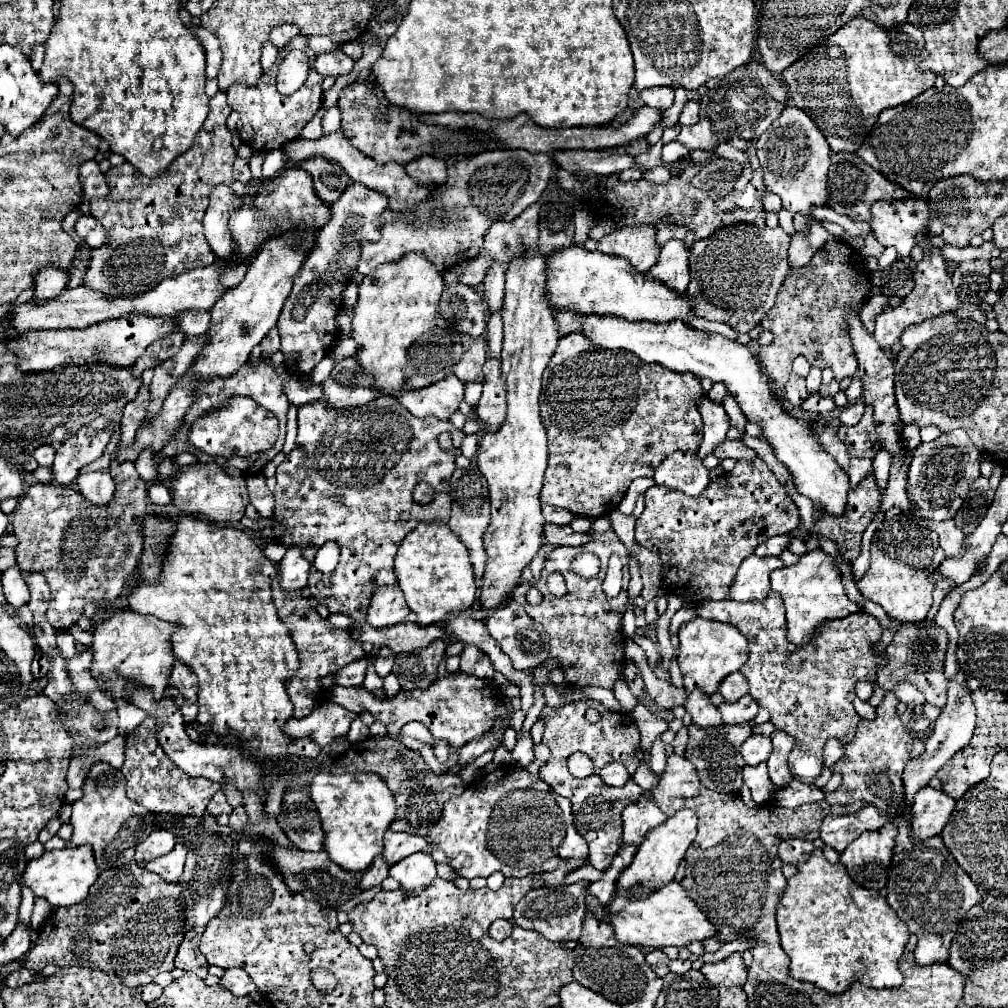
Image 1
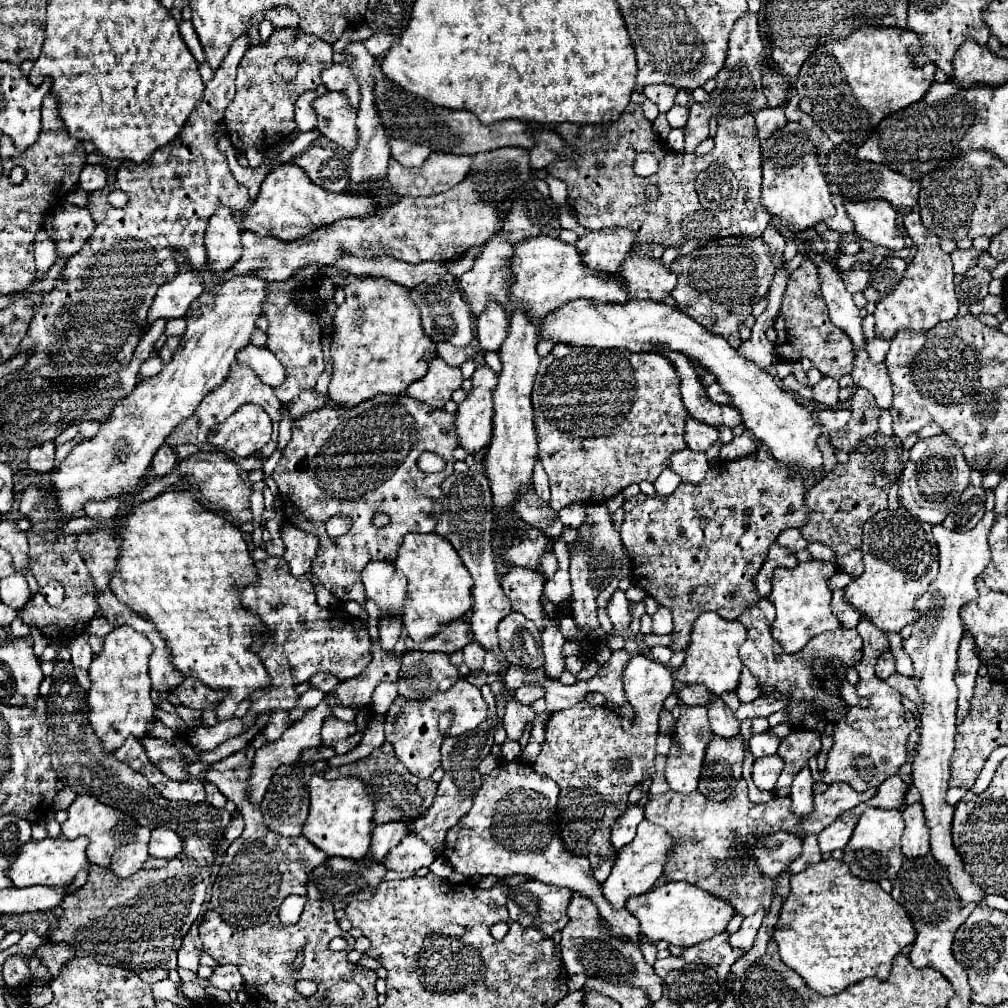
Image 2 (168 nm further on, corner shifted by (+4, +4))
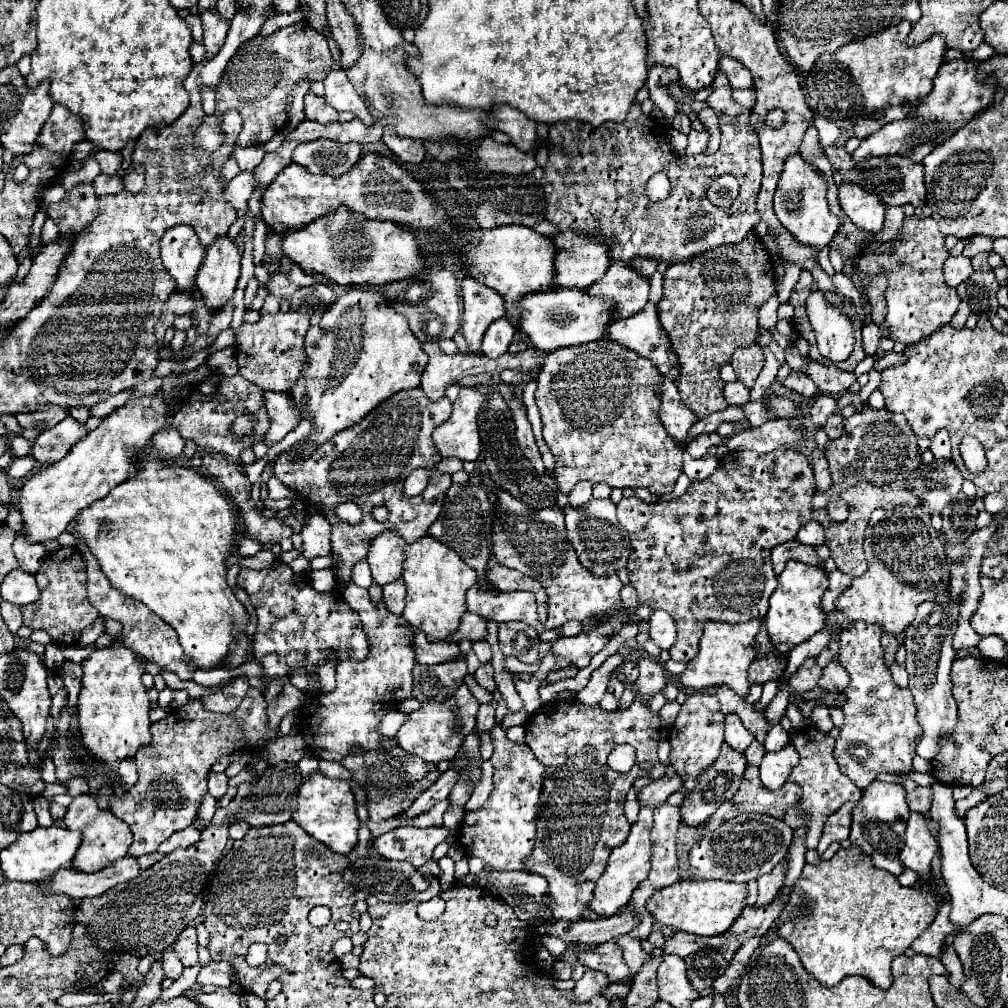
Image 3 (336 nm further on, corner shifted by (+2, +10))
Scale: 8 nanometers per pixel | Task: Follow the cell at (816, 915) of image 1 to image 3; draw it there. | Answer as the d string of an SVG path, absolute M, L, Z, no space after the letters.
M850 846L818 866L804 866L778 918L778 936L792 944L804 968L824 986L858 974L888 990L892 960L910 948L934 916L936 898L928 890L900 886L896 876L872 866L872 858Z

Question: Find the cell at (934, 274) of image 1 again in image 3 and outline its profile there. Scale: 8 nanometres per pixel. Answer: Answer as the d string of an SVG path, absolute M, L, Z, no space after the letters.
M828 204L832 212L840 218L840 232L832 240L832 248L838 248L844 260L850 260L856 270L886 270L888 286L886 286L886 302L888 314L884 326L890 328L890 338L904 344L914 344L944 324L952 320L960 306L960 296L956 290L944 284L942 266L948 258L948 250L944 248L944 236L938 230L936 220L932 218L916 218L910 216L904 220L904 234L900 232L900 240L892 240L890 244L876 244L872 236L866 236L864 230L854 226L840 210L838 204Z

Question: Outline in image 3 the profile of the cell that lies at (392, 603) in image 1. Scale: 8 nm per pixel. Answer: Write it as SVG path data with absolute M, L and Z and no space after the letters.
M382 532L372 540L368 550L368 562L372 570L372 580L380 586L394 582L402 576L406 542L396 532Z

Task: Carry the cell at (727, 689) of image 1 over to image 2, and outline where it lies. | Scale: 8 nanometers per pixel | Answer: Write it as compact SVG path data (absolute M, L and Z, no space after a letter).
M746 666L742 668L742 674L740 674L740 684L738 688L734 690L734 694L738 696L740 702L752 702L760 696L760 686L758 686L758 680L746 670Z

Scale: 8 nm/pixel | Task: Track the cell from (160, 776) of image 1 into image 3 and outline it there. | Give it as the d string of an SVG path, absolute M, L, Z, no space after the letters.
M128 758L126 762L120 764L118 776L120 776L120 780L122 780L122 784L126 788L132 788L132 784L136 782L136 764L134 764L134 758Z

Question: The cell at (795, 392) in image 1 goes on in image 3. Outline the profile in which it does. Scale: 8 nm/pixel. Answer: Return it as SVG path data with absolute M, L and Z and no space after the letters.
M790 372L788 374L788 378L782 382L786 388L790 388L790 390L794 390L794 392L798 392L800 396L804 396L804 398L810 398L810 396L814 396L816 394L816 386L814 386L814 382L812 382L812 378L810 376L806 376L806 374L800 374L800 372Z

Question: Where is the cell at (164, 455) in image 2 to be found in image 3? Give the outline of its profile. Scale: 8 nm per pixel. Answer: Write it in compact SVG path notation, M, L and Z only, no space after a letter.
M166 426L164 430L158 430L152 436L152 444L154 444L154 450L158 452L160 460L174 460L182 454L184 438L180 436L180 432L174 426Z

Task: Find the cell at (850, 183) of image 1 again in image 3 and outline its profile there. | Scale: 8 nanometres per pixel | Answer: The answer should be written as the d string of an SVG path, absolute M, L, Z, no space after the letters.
M826 148L826 156L834 164L834 168L842 174L842 178L852 180L854 184L860 184L864 190L876 194L886 206L906 206L912 204L916 208L926 206L926 188L924 188L924 168L920 162L912 162L904 156L888 156L884 162L888 166L876 166L876 168L860 168L858 162L852 160L852 156L844 148Z

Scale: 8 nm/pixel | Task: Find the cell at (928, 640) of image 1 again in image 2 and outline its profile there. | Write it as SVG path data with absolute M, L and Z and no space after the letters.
M888 650L888 652L884 652L880 658L878 658L878 662L876 662L876 676L878 678L882 678L882 680L886 680L890 674L894 674L896 672L896 660L894 660L894 654L892 654L892 650Z

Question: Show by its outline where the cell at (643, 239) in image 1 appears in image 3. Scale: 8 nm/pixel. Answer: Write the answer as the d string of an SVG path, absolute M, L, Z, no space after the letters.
M566 230L566 232L558 232L556 236L552 236L552 242L556 244L556 286L558 288L578 288L578 290L586 290L594 280L602 278L606 268L610 266L610 256L608 256L608 246L600 240L594 238L582 238L580 234Z

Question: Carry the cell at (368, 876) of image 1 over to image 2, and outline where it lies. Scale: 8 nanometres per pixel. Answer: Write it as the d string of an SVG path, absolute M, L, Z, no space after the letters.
M390 822L390 824L378 824L372 832L372 854L374 860L378 860L378 864L382 864L384 854L396 846L402 836L406 836L406 828L408 824L404 822Z

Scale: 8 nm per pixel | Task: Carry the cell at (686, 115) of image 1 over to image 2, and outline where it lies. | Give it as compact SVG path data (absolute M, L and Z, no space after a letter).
M674 104L670 108L670 112L666 112L666 116L668 116L668 122L670 122L672 128L684 128L684 124L688 120L688 106Z

